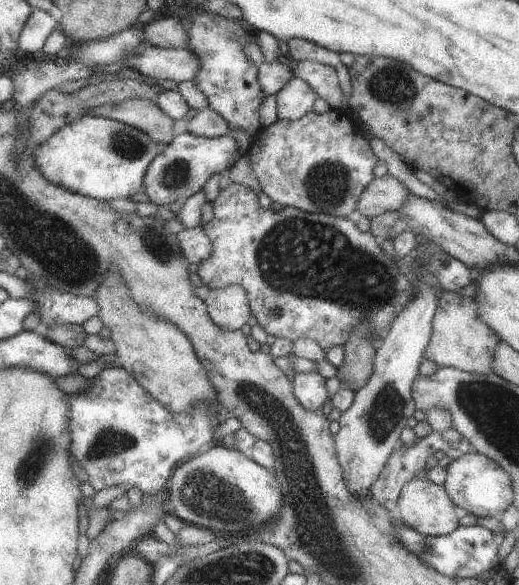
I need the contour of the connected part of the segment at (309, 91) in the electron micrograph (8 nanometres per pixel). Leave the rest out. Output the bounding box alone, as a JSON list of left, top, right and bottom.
[276,77,319,121]

